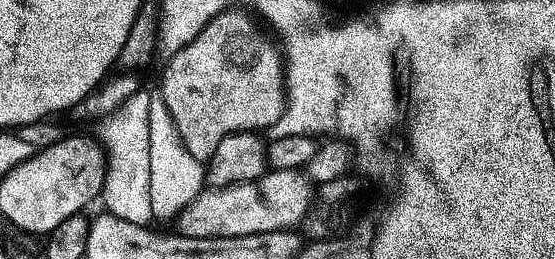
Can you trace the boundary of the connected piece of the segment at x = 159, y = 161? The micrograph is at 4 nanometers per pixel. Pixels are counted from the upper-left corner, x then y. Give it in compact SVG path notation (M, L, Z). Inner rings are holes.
M154 96L150 104L150 146L152 210L159 221L177 219L205 189L207 171L205 165L187 151L179 130L172 120L167 104L160 96Z

